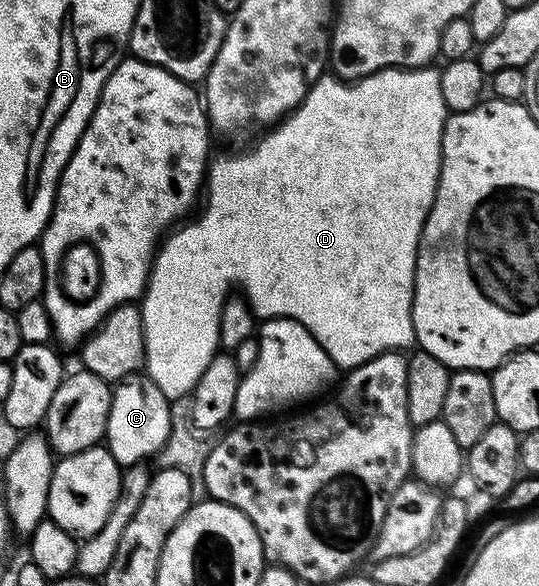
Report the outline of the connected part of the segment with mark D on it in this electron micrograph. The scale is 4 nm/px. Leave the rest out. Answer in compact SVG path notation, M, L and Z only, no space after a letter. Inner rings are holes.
M431 66L385 68L382 72L374 72L371 76L364 76L362 80L354 82L344 82L331 74L324 75L307 91L307 97L299 103L299 107L274 125L266 133L268 136L264 140L256 142L255 148L241 153L240 156L219 156L210 161L205 177L207 205L204 206L203 213L192 224L184 223L179 226L184 228L176 227L160 243L155 253L155 263L151 266L151 279L148 280L141 297L145 372L155 383L157 390L161 390L161 394L165 394L168 400L179 402L194 392L195 383L199 381L201 374L205 374L205 366L209 366L212 356L216 355L220 347L219 315L223 309L219 300L225 303L232 291L231 284L240 284L243 287L242 295L251 305L256 317L295 320L305 326L309 334L313 334L315 341L323 347L325 354L329 354L332 362L343 370L369 362L382 352L402 349L403 340L399 336L414 337L411 303L415 289L417 250L427 215L437 194L439 167L443 161L443 126L449 115L441 98L439 72L433 69Z

